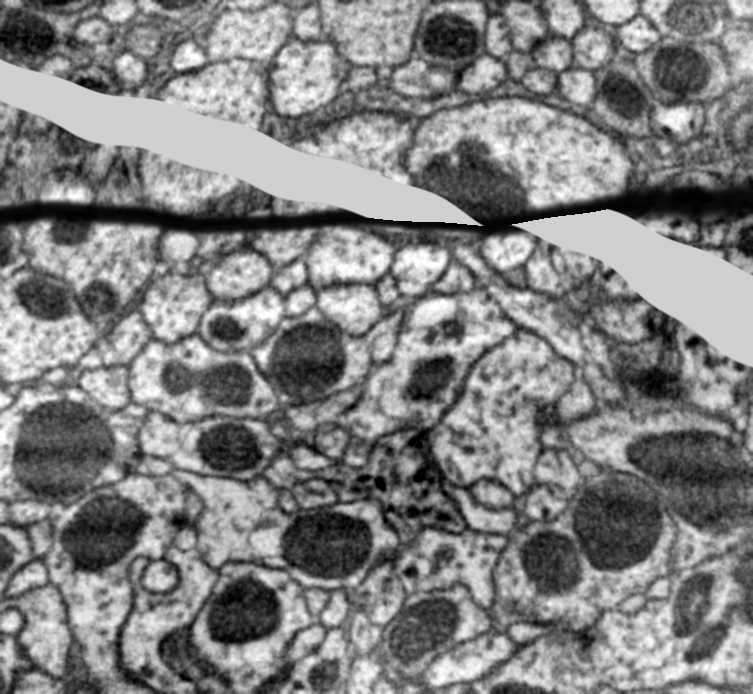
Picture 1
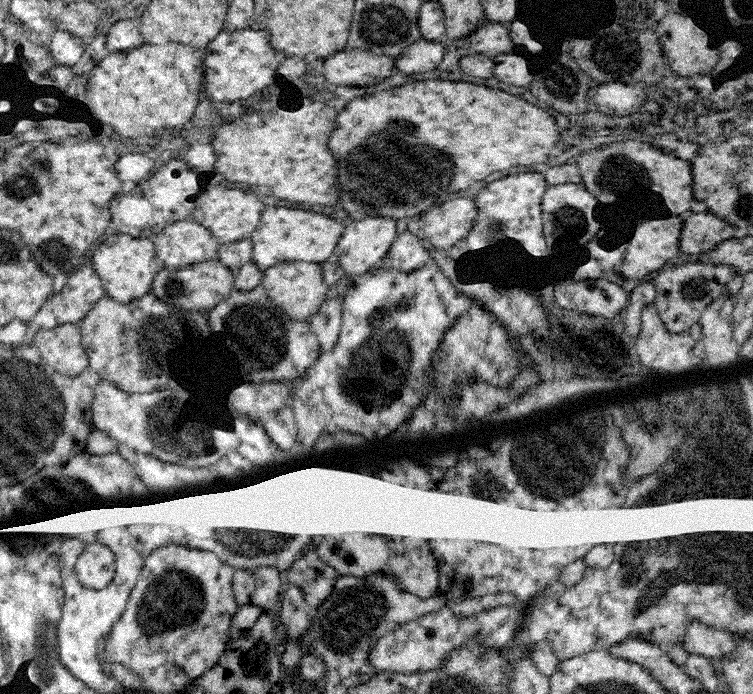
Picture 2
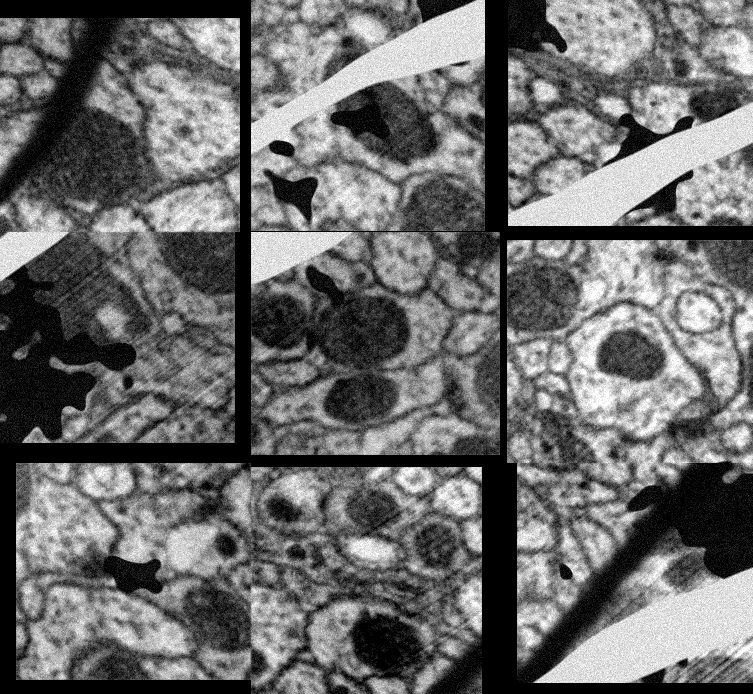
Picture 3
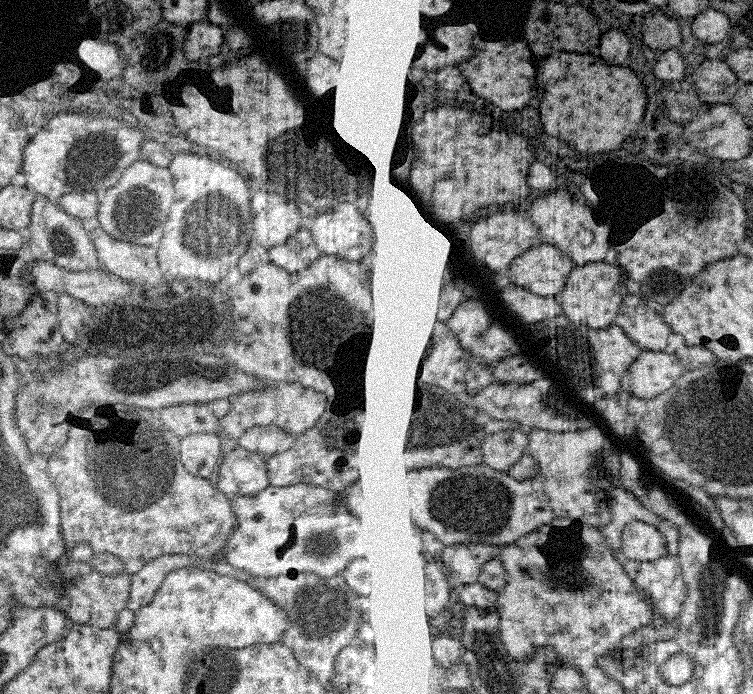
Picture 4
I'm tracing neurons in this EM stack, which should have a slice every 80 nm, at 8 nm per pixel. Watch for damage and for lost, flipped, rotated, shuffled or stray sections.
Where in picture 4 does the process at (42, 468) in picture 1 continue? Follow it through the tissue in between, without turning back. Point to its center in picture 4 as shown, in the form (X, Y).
(716, 429)

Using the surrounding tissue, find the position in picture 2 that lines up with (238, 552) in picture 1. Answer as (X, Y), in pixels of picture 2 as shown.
(166, 532)

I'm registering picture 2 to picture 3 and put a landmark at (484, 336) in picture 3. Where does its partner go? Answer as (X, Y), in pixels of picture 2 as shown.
(53, 359)

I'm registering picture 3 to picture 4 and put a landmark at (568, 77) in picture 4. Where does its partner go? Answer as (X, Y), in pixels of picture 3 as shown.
(558, 0)

